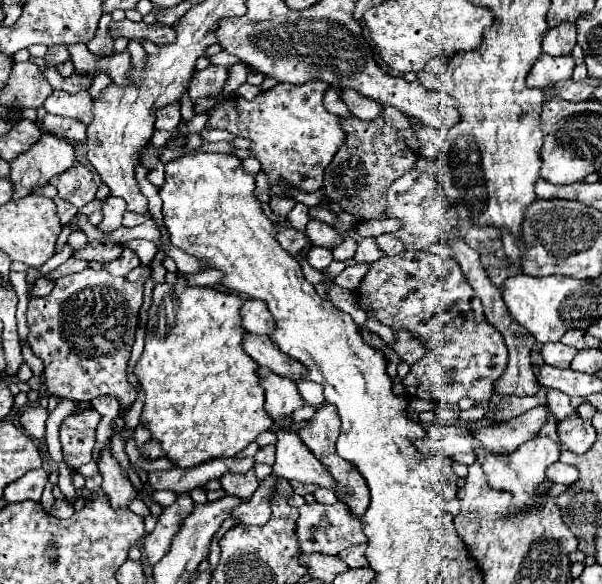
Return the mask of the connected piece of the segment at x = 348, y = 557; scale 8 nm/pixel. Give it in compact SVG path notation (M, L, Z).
M363 544L359 546L353 546L353 548L347 548L343 550L343 554L337 554L339 558L343 558L343 562L347 562L349 568L361 568L361 566L369 566L369 560L365 556L365 548Z

